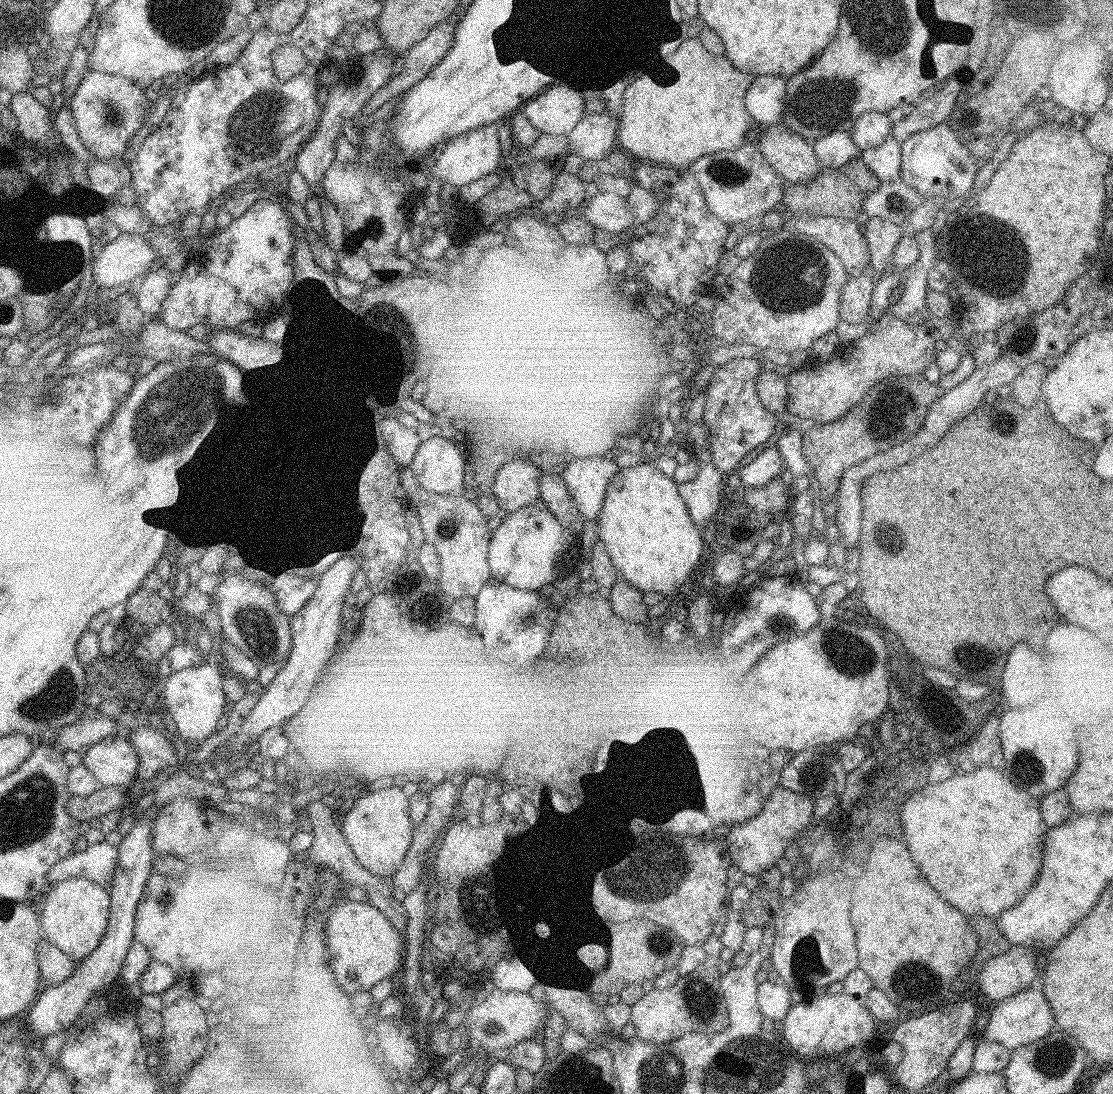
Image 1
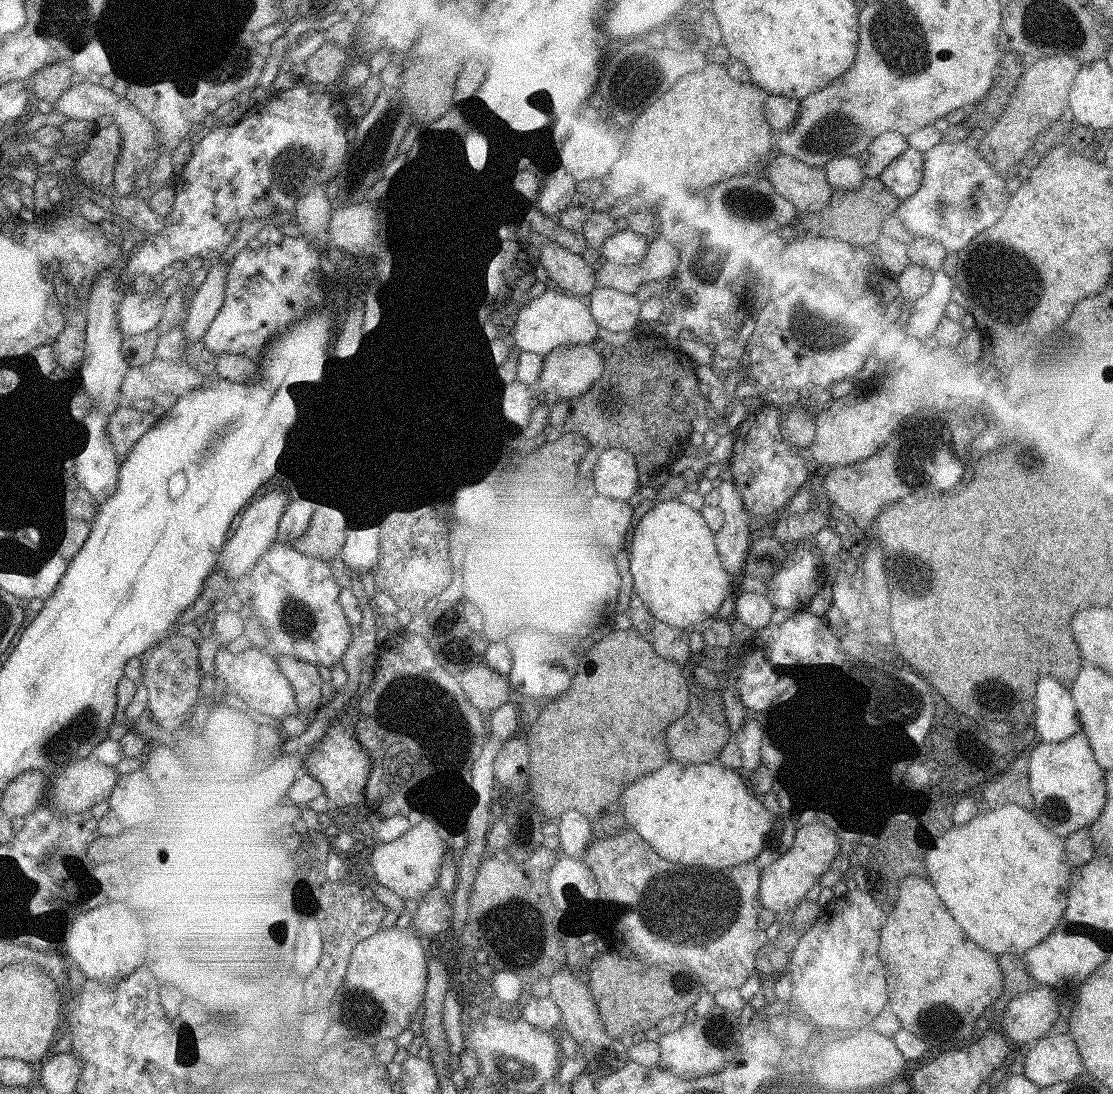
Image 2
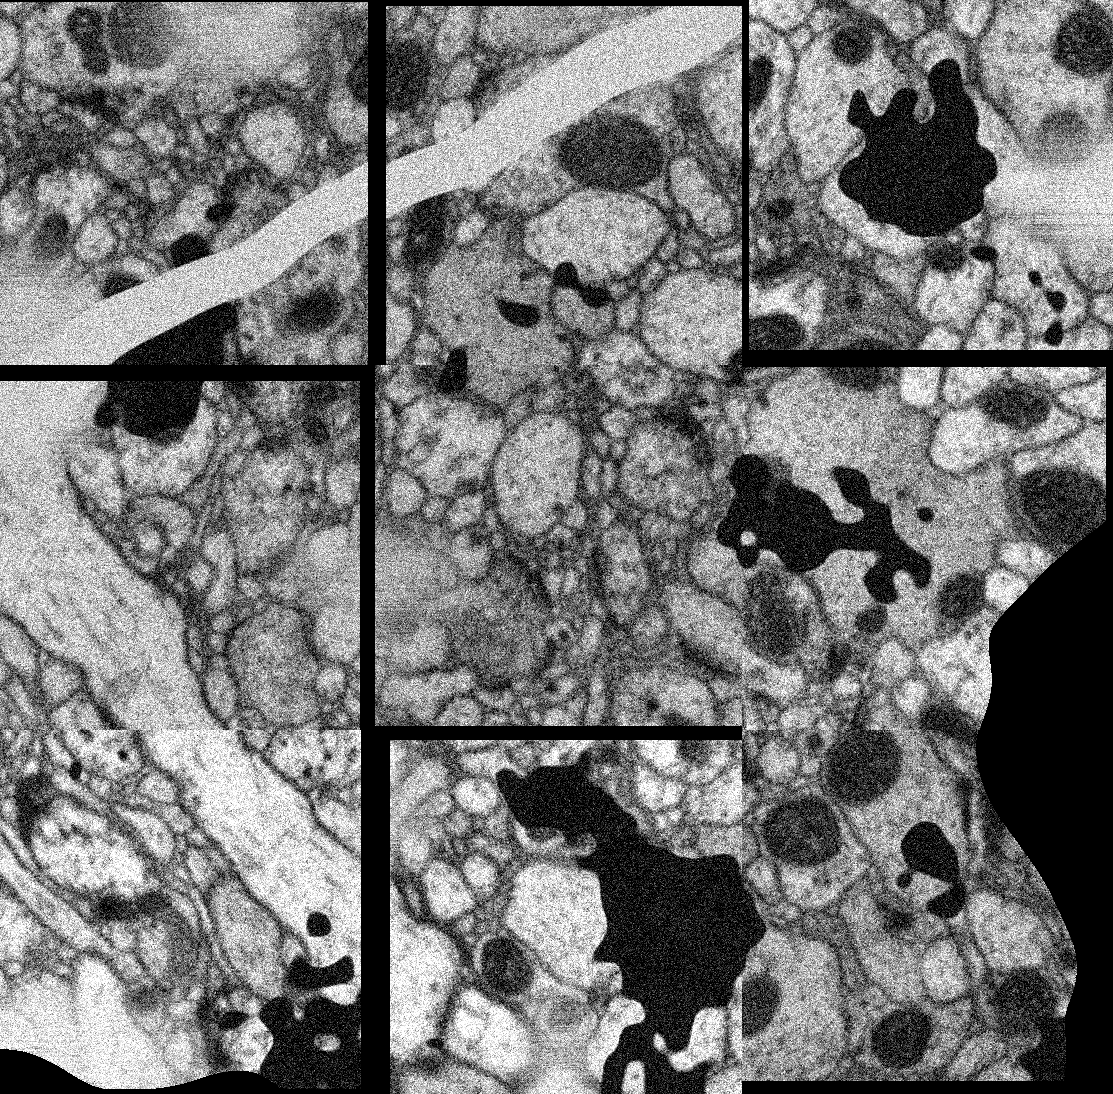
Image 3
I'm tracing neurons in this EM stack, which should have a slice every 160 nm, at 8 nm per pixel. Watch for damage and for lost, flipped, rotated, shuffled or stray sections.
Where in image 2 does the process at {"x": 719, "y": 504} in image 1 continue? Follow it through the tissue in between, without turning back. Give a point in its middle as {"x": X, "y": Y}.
{"x": 731, "y": 542}

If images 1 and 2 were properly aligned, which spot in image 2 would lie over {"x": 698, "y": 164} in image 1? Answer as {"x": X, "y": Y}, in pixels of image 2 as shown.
{"x": 719, "y": 195}

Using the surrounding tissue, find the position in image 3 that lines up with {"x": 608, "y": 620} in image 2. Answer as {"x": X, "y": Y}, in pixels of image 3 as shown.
{"x": 487, "y": 410}

